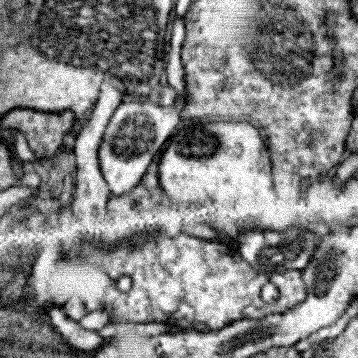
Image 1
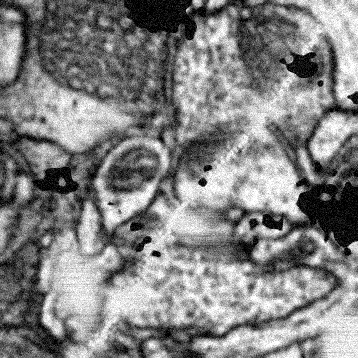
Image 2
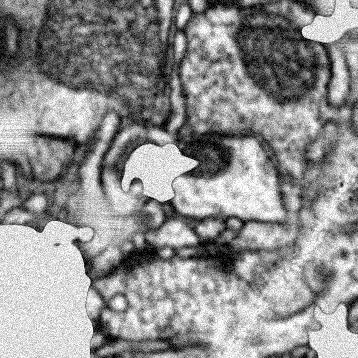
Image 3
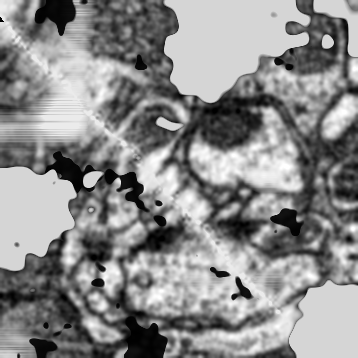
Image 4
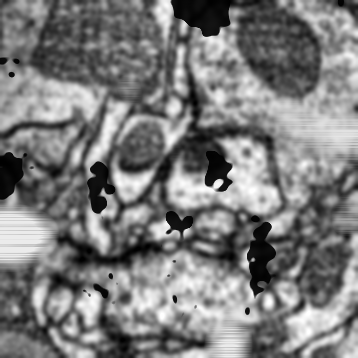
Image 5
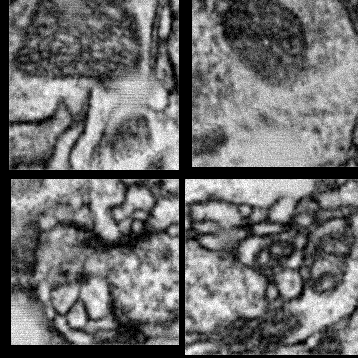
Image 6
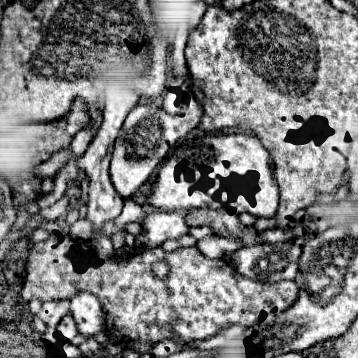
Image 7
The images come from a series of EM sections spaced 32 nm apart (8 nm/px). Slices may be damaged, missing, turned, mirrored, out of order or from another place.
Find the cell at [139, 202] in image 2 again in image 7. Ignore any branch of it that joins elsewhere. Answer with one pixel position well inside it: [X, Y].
[149, 133]

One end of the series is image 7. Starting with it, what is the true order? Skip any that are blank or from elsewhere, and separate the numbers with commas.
7, 6, 5, 1, 3, 4, 2

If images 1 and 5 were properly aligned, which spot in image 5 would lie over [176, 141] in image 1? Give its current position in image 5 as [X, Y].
[184, 154]

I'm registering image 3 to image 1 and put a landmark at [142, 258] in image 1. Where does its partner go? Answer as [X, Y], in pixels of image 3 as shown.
[135, 277]

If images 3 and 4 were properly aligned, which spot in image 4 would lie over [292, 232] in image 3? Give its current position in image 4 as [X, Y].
[305, 201]

